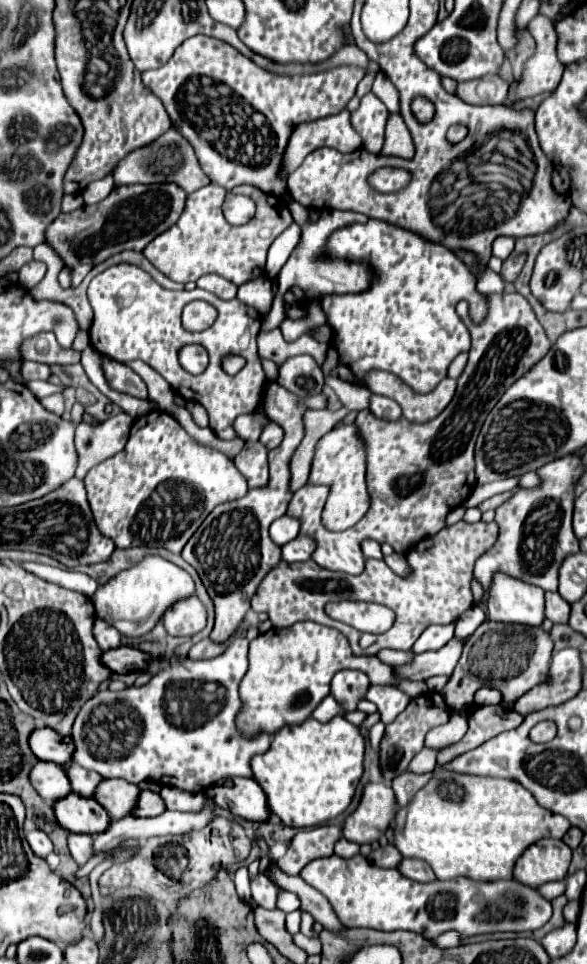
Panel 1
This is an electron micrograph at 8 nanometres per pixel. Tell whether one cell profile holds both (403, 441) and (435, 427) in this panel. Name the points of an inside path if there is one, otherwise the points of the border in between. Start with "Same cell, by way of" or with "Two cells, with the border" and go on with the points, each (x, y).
Same cell, by way of (419, 429)

